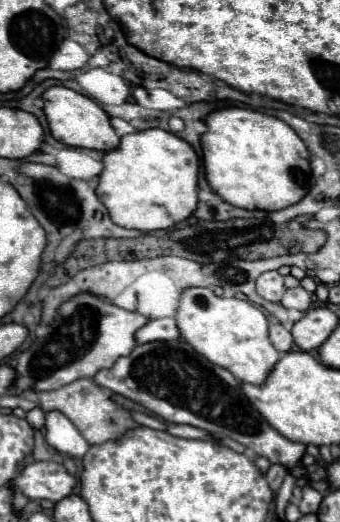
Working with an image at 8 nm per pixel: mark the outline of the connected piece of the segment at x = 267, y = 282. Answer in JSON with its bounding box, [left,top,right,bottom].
[257,272,285,302]

